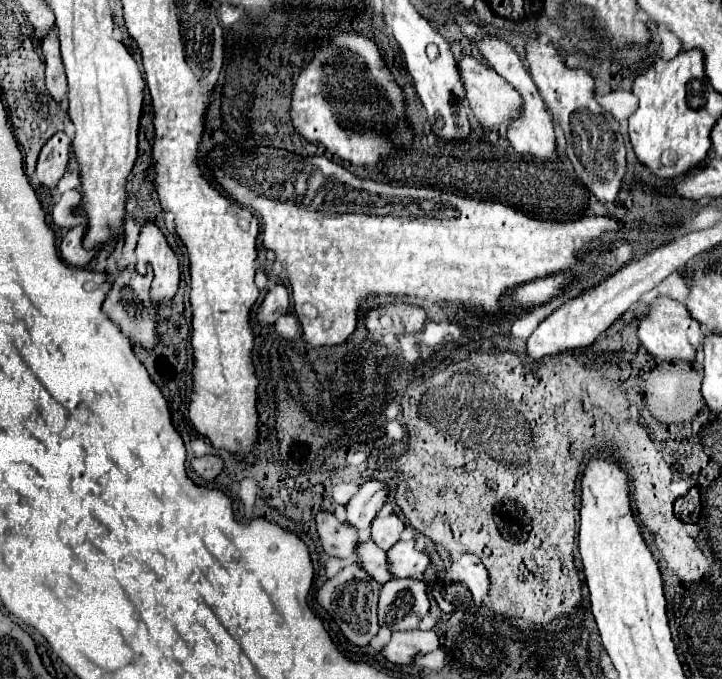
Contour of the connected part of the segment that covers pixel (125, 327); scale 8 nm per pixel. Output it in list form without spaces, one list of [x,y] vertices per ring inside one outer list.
[[[127,267],[117,271],[117,277],[103,301],[103,313],[115,323],[119,325],[121,333],[131,341],[131,345],[141,345],[145,351],[151,351],[159,341],[159,307],[155,305],[153,297],[151,297],[151,279],[153,279],[153,269],[147,269],[147,275],[135,273],[131,275],[131,271]]]

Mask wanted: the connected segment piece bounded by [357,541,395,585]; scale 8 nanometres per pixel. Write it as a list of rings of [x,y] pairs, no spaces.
[[[373,541],[361,543],[357,547],[357,561],[363,565],[363,569],[379,583],[387,583],[391,581],[395,575],[389,569],[389,559],[387,559],[387,551],[379,549]]]

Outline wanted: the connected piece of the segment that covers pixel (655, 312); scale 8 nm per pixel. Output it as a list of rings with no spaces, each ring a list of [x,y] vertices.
[[[659,297],[651,307],[647,317],[639,323],[639,339],[643,347],[649,351],[649,355],[657,361],[685,361],[693,363],[697,347],[703,345],[705,333],[701,331],[699,323],[693,321],[689,315],[689,309],[669,297]]]

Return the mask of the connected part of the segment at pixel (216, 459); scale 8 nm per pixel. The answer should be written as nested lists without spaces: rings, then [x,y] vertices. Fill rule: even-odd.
[[[203,455],[203,457],[193,457],[191,459],[191,469],[203,477],[205,481],[213,481],[221,469],[223,469],[223,459],[219,455]]]

